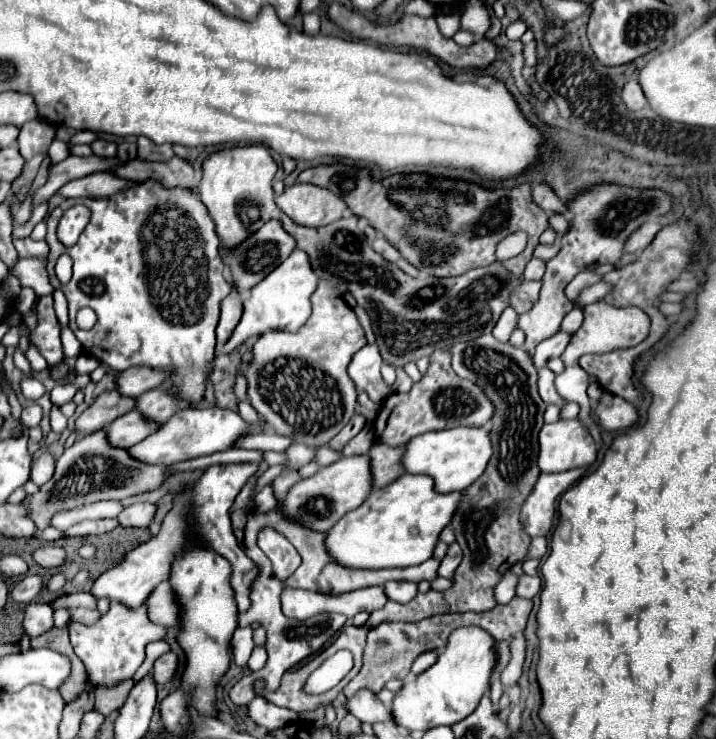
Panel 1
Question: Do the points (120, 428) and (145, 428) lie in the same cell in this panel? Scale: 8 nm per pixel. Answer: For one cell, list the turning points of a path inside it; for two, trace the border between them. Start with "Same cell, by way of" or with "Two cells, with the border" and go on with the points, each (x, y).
Same cell, by way of (133, 429)

